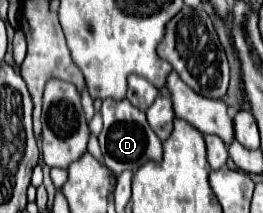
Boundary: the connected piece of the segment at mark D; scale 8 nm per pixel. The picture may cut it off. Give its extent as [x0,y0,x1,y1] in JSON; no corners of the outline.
[99,98,163,174]

